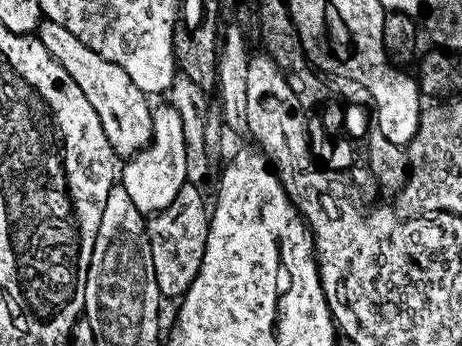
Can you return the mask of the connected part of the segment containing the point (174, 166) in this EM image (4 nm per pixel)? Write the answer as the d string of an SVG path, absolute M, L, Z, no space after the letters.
M170 104L156 105L151 115L153 132L151 144L140 150L137 158L143 161L143 166L135 170L135 182L126 183L127 191L132 194L133 204L144 215L151 216L164 210L181 192L181 188L188 185L185 176L185 132L181 132L181 116Z

